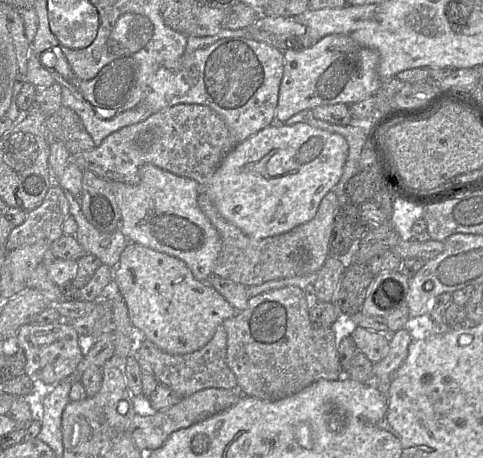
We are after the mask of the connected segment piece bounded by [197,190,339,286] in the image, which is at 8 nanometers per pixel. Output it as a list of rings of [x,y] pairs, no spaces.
[[[204,190],[197,199],[199,208],[218,231],[222,241],[220,254],[212,273],[245,286],[260,285],[270,280],[317,273],[328,258],[328,244],[339,202],[336,193],[329,191],[320,201],[315,216],[288,232],[255,239],[226,221]]]

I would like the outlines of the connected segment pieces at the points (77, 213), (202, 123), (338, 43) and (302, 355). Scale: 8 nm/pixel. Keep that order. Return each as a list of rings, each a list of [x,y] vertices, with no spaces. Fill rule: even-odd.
[[[64,190],[69,202],[69,214],[77,223],[76,240],[83,249],[84,254],[98,257],[102,264],[114,269],[119,263],[121,253],[128,244],[128,239],[121,229],[113,233],[104,233],[97,230],[84,216],[79,201],[69,191]]]
[[[177,104],[111,133],[99,146],[73,154],[71,161],[82,170],[90,170],[109,181],[129,185],[140,182],[139,169],[149,163],[193,179],[202,188],[235,144],[224,120],[210,107],[201,104]]]
[[[327,35],[310,47],[287,49],[283,51],[283,54],[284,71],[275,110],[275,117],[281,122],[286,121],[302,110],[311,110],[320,105],[338,103],[352,105],[363,101],[373,97],[382,83],[377,74],[377,66],[380,59],[378,52],[359,45],[346,35]]]
[[[286,286],[253,296],[244,311],[236,312],[222,325],[227,334],[226,362],[237,378],[237,389],[242,395],[279,400],[302,391],[318,380],[337,380],[344,375],[337,354],[341,328],[314,326],[305,295],[299,287]]]

